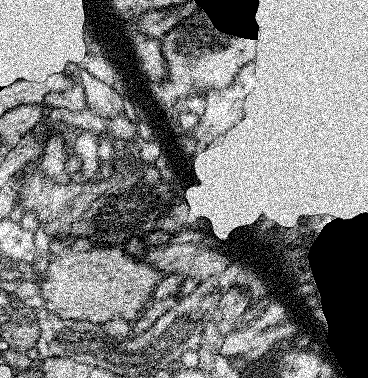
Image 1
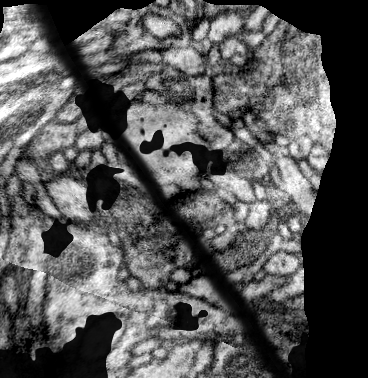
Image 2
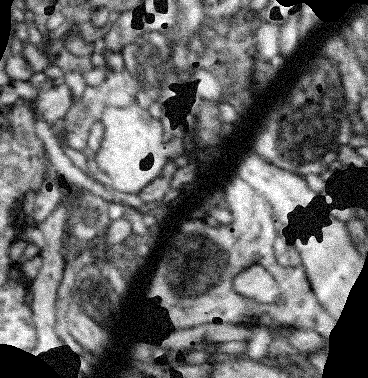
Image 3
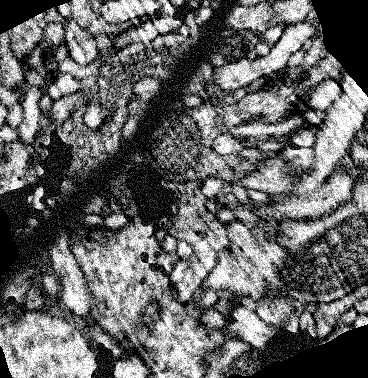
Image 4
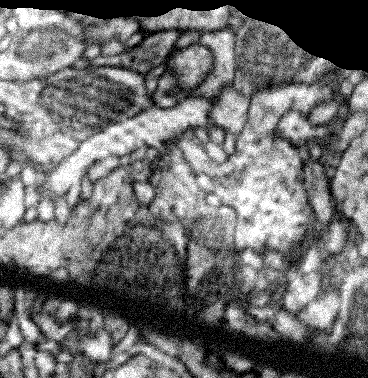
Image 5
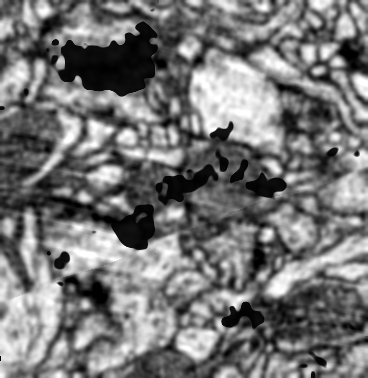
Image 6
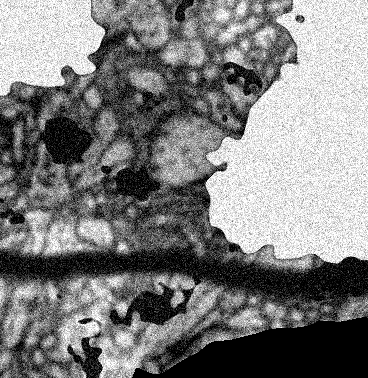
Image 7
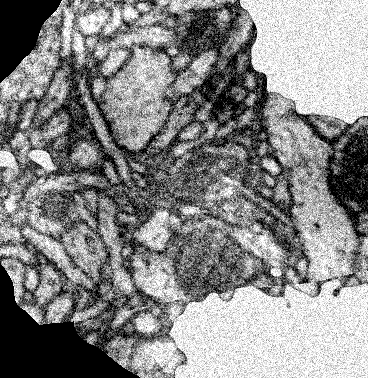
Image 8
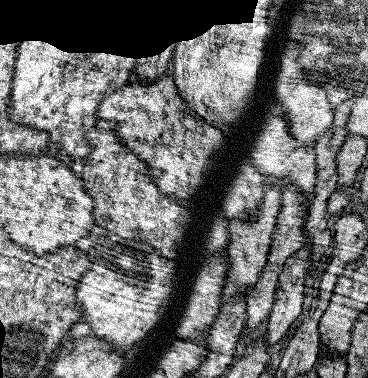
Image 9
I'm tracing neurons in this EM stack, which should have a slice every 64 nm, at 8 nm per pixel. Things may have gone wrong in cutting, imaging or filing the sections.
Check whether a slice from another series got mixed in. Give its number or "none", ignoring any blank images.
9

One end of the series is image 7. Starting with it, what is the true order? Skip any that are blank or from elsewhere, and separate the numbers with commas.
7, 8, 3, 2, 1, 4, 6, 5

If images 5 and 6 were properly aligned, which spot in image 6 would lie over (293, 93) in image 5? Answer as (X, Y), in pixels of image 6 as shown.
(125, 360)

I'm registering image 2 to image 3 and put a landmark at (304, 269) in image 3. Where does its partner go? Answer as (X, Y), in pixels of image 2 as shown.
(122, 377)

